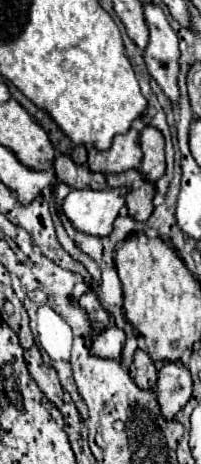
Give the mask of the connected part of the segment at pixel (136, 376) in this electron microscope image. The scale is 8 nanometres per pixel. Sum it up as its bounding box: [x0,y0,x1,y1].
[131,350,157,388]

